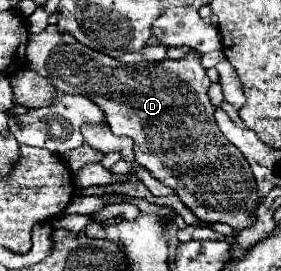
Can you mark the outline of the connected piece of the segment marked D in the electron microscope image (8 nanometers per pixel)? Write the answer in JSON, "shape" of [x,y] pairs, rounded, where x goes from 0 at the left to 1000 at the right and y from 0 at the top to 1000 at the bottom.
{"shape":[[[171,96],[149,125],[107,125],[93,177],[100,251],[149,273],[178,295],[199,332],[235,332],[235,347],[306,347],[342,376],[370,421],[391,480],[420,502],[463,502],[477,517],[484,598],[512,613],[555,664],[591,679],[626,708],[683,790],[726,827],[811,827],[833,856],[890,841],[911,819],[911,760],[925,753],[925,716],[911,694],[904,642],[861,576],[861,561],[826,539],[804,502],[776,480],[762,443],[769,399],[747,384],[740,325],[747,295],[712,229],[705,192],[676,192],[641,221],[577,221],[577,229],[491,229],[491,236],[427,236],[420,221],[320,185],[285,155],[263,155],[249,125],[214,125],[199,96]]]}

